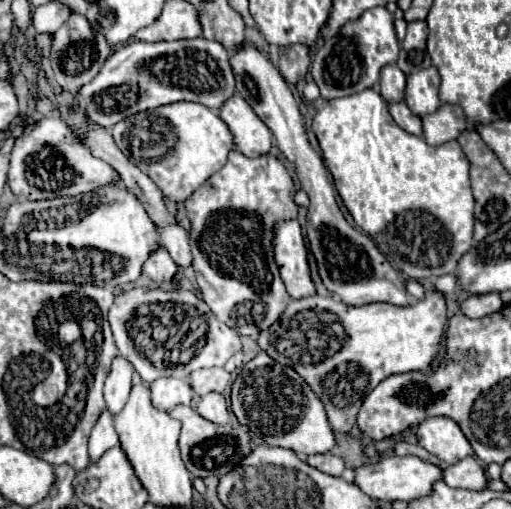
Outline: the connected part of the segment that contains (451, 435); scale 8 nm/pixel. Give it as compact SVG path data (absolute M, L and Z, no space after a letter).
M431 417L417 427L417 439L423 449L445 461L447 465L455 465L461 459L473 455L469 441L463 437L459 425L447 417Z

